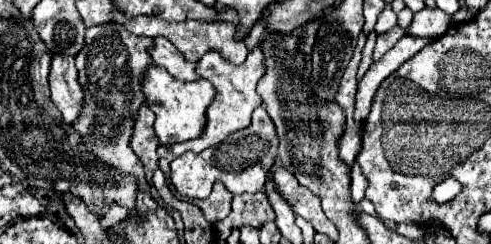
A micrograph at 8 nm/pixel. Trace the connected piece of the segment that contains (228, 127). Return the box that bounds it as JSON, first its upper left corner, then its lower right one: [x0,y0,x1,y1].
[159,47,265,180]

